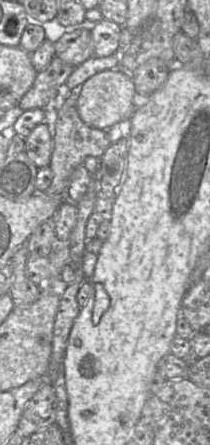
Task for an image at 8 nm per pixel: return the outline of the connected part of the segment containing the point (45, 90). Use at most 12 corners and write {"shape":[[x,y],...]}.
{"shape":[[53,57],[19,98],[23,111],[43,109],[54,131],[56,103],[74,66]]}

